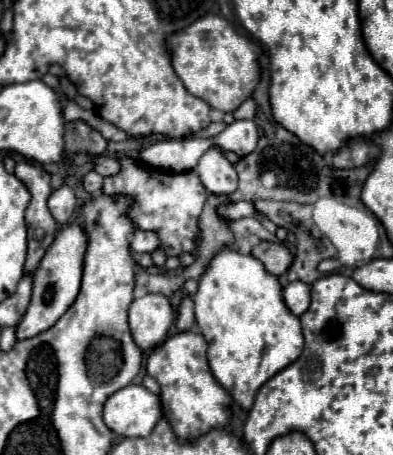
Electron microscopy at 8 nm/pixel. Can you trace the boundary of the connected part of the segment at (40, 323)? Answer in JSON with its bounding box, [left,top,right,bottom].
[16,223,88,339]

